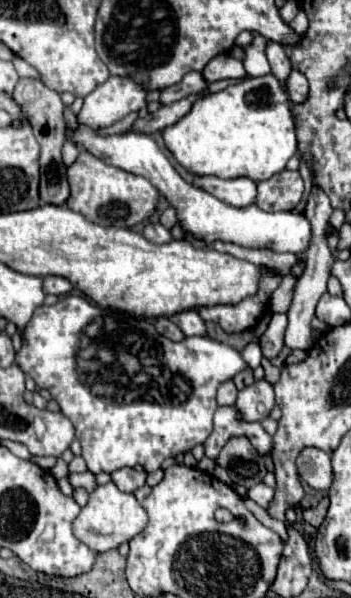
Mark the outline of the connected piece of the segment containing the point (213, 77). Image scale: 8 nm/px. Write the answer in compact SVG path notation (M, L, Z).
M221 54L217 58L213 58L205 68L203 68L203 78L207 84L217 82L217 80L225 80L225 78L245 78L247 72L241 64L241 60L233 58L231 54Z

